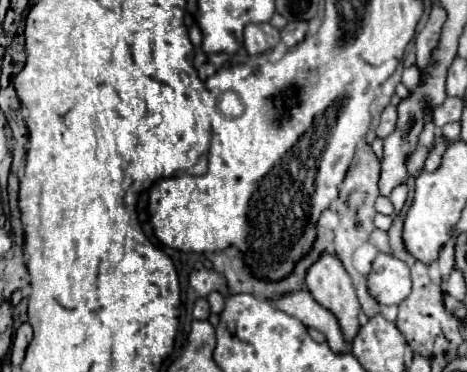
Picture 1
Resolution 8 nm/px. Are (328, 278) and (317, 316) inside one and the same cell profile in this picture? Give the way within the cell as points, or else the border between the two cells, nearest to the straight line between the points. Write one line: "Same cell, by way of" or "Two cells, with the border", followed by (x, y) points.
Two cells, with the border (306, 288), (319, 305), (322, 305), (335, 315), (342, 331), (342, 338), (351, 345)

